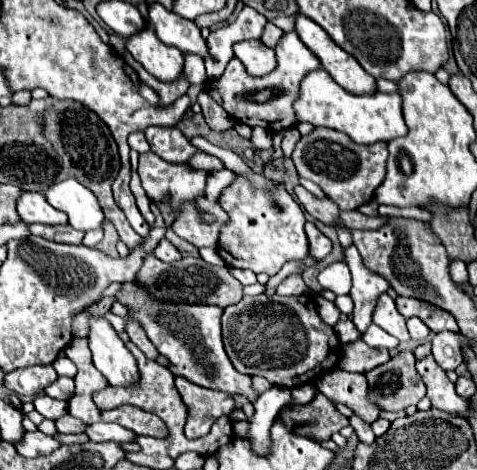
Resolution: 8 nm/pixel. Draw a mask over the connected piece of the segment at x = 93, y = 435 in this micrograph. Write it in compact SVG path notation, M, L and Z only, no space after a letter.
M94 423L86 429L86 435L90 437L90 441L116 441L116 443L132 443L136 437L134 433L116 423Z

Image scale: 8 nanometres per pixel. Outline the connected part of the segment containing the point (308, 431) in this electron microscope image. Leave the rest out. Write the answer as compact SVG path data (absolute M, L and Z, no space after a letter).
M316 393L310 405L286 407L282 411L282 419L292 433L316 439L330 439L332 433L348 425L348 419L338 413L332 401L326 399L322 393Z

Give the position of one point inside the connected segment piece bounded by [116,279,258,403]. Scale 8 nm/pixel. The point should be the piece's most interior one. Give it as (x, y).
(188, 336)

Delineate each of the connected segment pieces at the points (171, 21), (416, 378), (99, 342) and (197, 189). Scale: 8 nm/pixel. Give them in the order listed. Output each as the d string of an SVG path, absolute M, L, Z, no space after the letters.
M158 3L148 7L148 21L152 23L158 39L166 45L182 49L182 53L198 53L206 57L206 41L194 21L178 17Z
M400 351L388 363L372 369L368 373L368 385L370 385L370 401L380 403L380 409L394 413L404 411L408 405L416 405L426 395L426 385L414 367L414 353L410 351Z
M90 317L88 323L88 347L96 369L108 379L110 385L132 385L132 381L138 379L138 365L124 341L104 317Z
M152 151L140 155L138 175L150 201L158 203L166 195L172 197L174 215L178 215L178 205L182 201L196 199L206 185L206 171L192 171L186 163L168 163Z

